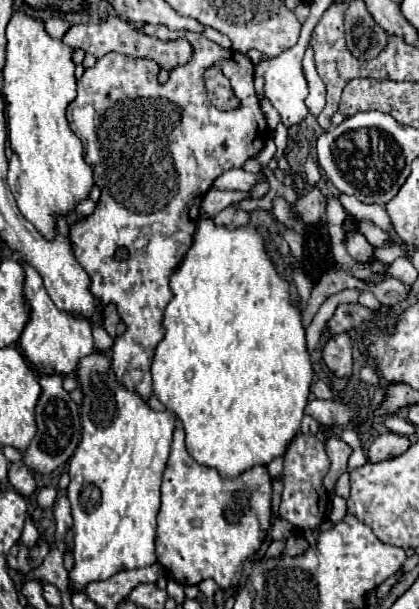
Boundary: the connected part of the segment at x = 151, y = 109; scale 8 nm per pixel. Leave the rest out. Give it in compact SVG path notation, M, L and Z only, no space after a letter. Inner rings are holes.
M143 24L139 28L143 34L149 34L149 36L155 36L159 40L175 40L175 38L187 38L195 52L193 52L193 58L189 60L189 64L185 66L177 66L165 84L161 84L157 80L157 74L159 74L159 68L157 64L153 64L153 60L143 60L143 58L131 58L127 54L119 54L119 52L109 52L105 56L101 56L97 60L97 64L93 68L87 68L85 74L77 80L77 98L69 104L67 108L67 118L69 118L69 124L73 128L73 132L81 138L83 142L83 148L85 148L85 160L87 164L93 168L93 174L95 174L95 184L101 188L101 200L97 202L97 210L93 216L81 220L81 222L75 222L71 224L71 244L73 244L73 254L77 258L77 262L85 268L85 272L91 276L91 292L103 302L103 304L117 304L117 310L121 314L121 320L127 324L127 332L115 340L115 346L113 346L113 370L115 370L115 376L117 376L117 382L121 386L125 386L127 390L135 392L141 396L143 402L149 400L151 396L151 362L153 362L153 352L155 352L155 346L159 344L161 336L165 334L165 326L163 326L163 314L165 314L165 306L171 302L173 298L173 292L169 288L169 276L175 272L175 268L183 262L187 250L191 248L193 244L193 234L195 234L195 228L197 228L197 222L199 222L199 210L201 210L201 202L203 202L203 196L207 194L207 190L211 188L211 184L215 182L215 178L219 178L225 170L231 170L231 168L241 168L251 156L259 154L261 148L265 146L267 138L269 138L269 128L267 128L267 122L265 122L265 116L259 108L259 98L257 98L257 92L253 88L253 62L237 52L237 62L235 62L235 52L233 50L225 50L221 46L217 46L215 42L207 40L203 34L195 34L195 32L186 30L169 30L161 24L153 26L153 24ZM209 66L217 66L231 82L231 88L235 90L237 98L241 100L241 108L237 110L231 110L231 112L219 112L207 98L205 94L205 82L203 82L203 74ZM117 246L125 246L129 248L129 258L119 262L113 258L115 254L115 248Z

